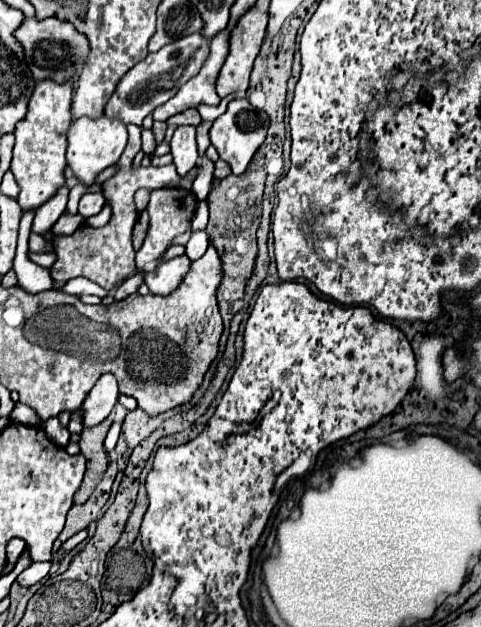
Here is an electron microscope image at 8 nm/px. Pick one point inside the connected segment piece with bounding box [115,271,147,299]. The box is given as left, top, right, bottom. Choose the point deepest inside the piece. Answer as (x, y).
(130, 285)

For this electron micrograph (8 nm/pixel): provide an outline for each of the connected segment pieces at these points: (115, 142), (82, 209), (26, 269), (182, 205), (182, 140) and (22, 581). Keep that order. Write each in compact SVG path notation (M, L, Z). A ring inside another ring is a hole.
M79 117L77 121L71 123L67 131L67 165L73 171L75 179L83 185L93 185L97 175L107 169L109 165L117 163L125 145L127 145L127 129L119 119L109 119L109 117L99 117L99 119L89 119L89 117Z
M85 193L79 201L79 215L81 217L91 217L91 215L97 215L101 211L105 203L105 197L101 193Z
M23 213L21 217L21 227L19 227L19 241L17 241L17 255L15 255L15 263L13 263L13 271L17 273L19 279L19 287L29 291L29 293L39 293L43 289L51 289L55 287L55 281L51 279L51 271L49 269L41 269L37 263L33 263L29 259L29 235L31 235L31 223L33 223L33 215L35 213Z
M165 187L165 189L151 191L146 208L150 218L149 229L145 241L141 249L136 252L135 257L138 268L143 268L144 264L157 260L177 235L185 233L191 227L191 219L195 215L195 209L197 209L197 197L187 189Z
M181 125L175 129L171 139L171 155L179 175L185 175L191 167L197 165L197 143L193 125Z
M63 545L63 547L55 553L55 559L51 559L51 561L37 561L37 563L31 563L31 565L17 577L19 585L23 585L23 587L31 587L31 585L39 583L43 577L47 577L47 575L51 573L51 567L53 567L53 565L59 565L59 561L65 557L67 551L69 551L69 549L65 549L65 545Z

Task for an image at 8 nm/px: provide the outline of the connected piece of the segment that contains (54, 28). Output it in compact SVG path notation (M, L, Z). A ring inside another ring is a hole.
M55 17L25 19L23 25L15 31L15 37L25 47L25 59L29 63L29 69L31 69L35 81L53 79L55 83L63 83L63 81L73 79L83 69L83 63L91 51L87 45L87 37L81 31L75 31L75 27L71 27L71 23L55 19Z

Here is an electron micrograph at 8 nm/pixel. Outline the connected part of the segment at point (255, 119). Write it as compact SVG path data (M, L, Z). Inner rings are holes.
M237 97L229 103L227 111L213 121L213 125L209 129L209 137L211 137L211 145L217 149L219 157L225 163L229 163L229 167L235 175L241 175L249 167L255 151L263 145L263 141L267 137L267 127L269 127L267 113L257 111L245 97Z

